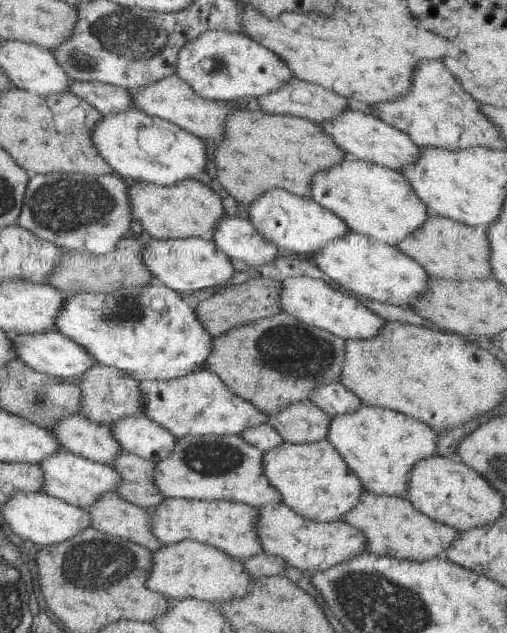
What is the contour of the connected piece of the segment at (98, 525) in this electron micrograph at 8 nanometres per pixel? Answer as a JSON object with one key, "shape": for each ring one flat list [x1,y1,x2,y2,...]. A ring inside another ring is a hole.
{"shape":[[116,491,100,493,97,503,85,510,91,515,90,527,126,538,151,550,163,547,164,543,151,528,149,509,126,501]]}

